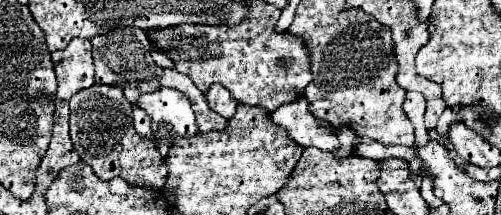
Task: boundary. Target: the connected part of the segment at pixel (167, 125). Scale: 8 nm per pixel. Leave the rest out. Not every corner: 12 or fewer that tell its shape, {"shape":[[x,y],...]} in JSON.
{"shape":[[162,87],[138,103],[156,139],[198,133],[184,93]]}

